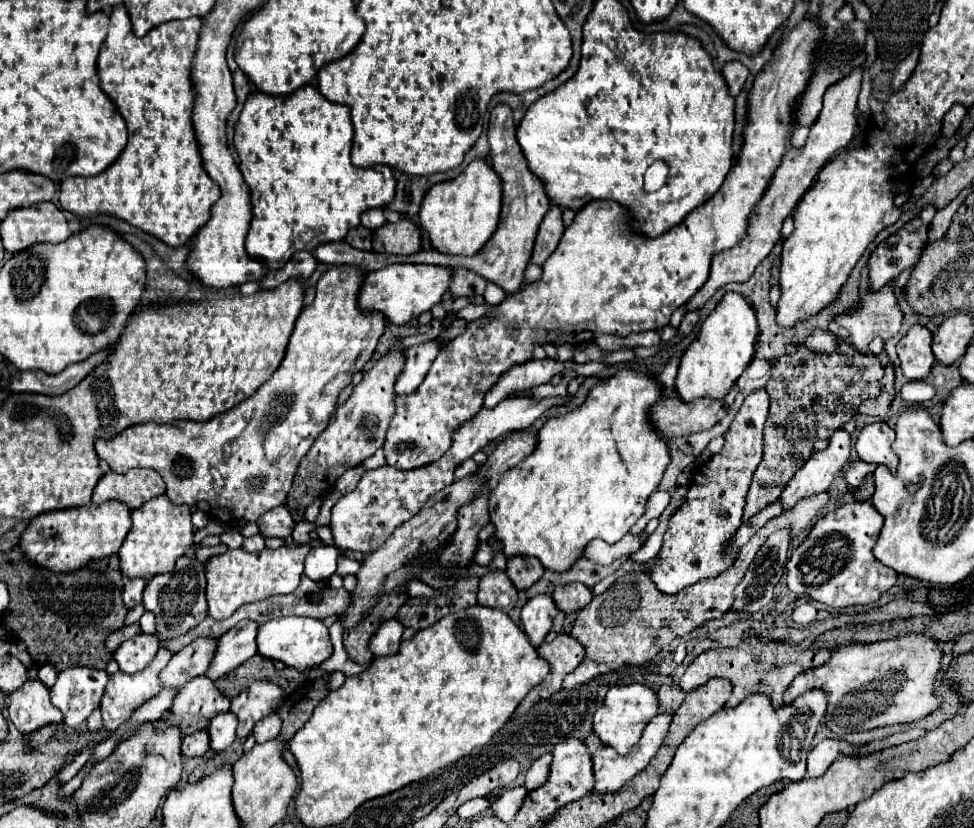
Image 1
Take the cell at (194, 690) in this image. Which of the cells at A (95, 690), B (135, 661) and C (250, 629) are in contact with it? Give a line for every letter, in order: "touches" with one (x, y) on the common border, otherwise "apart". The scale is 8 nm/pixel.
A: apart
B: apart
C: touches (208, 678)

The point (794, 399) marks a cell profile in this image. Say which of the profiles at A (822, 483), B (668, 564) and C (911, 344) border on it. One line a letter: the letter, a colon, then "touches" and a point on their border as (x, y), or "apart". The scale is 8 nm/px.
A: touches (794, 474)
B: touches (762, 452)
C: apart

